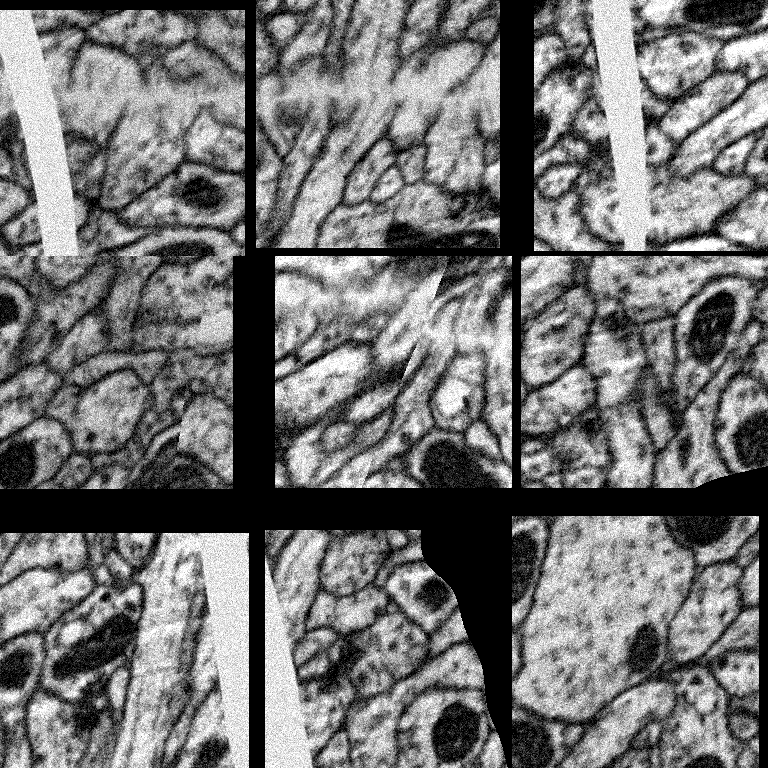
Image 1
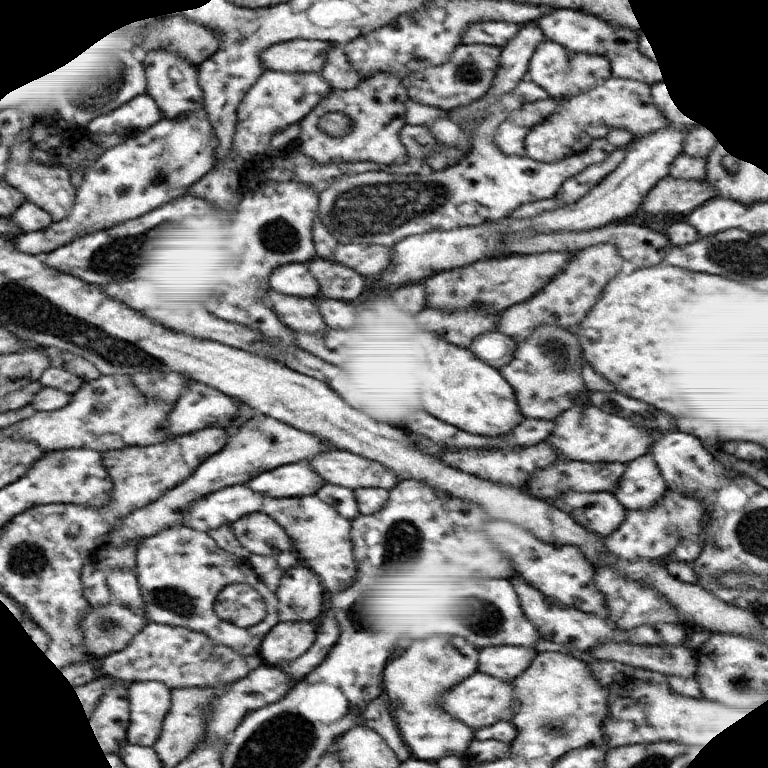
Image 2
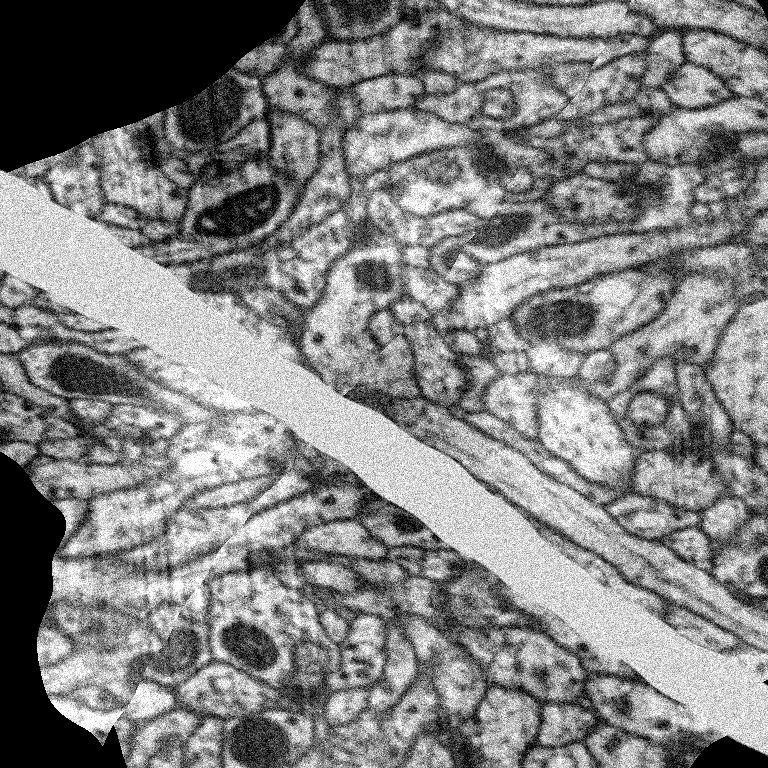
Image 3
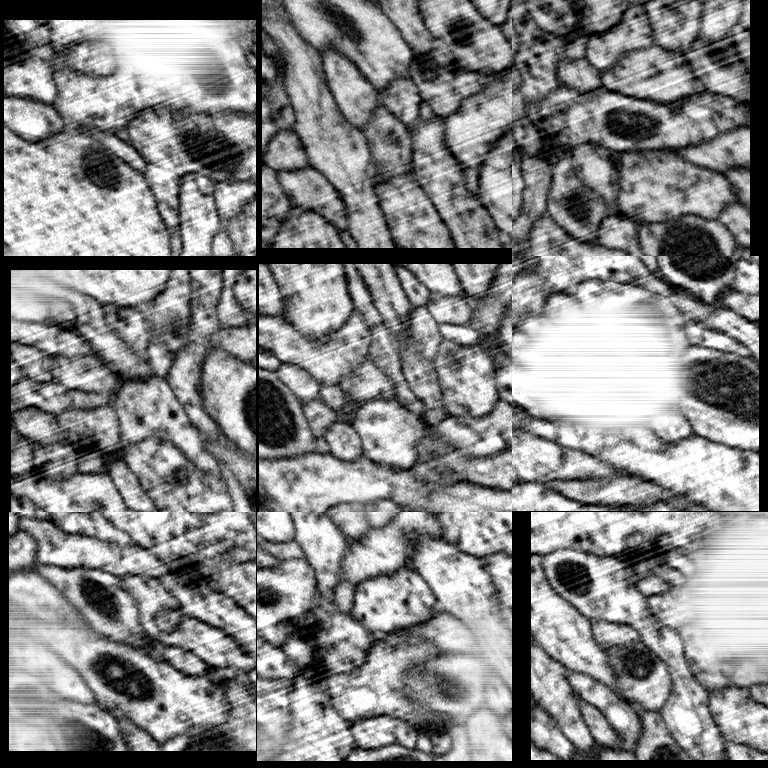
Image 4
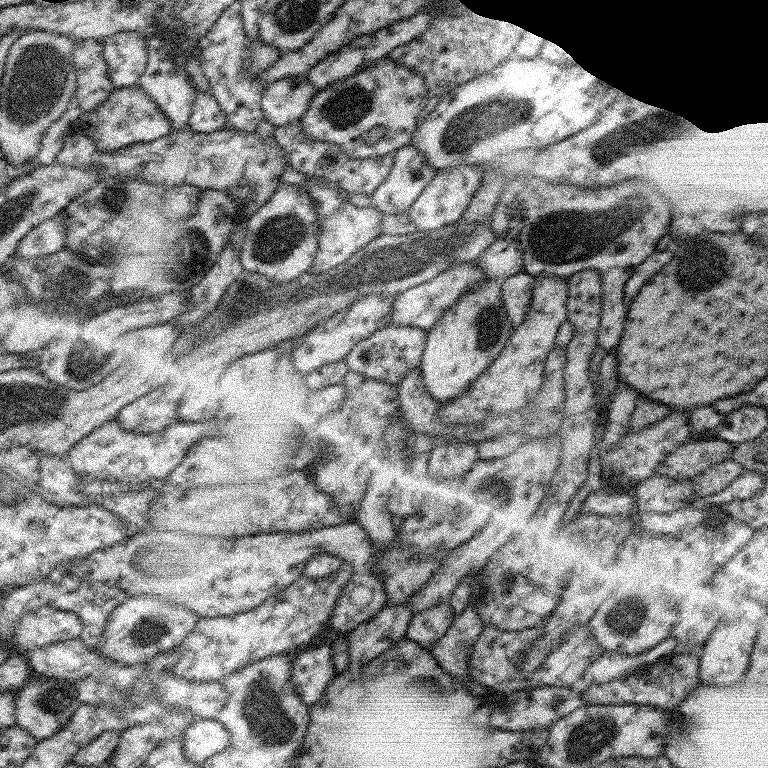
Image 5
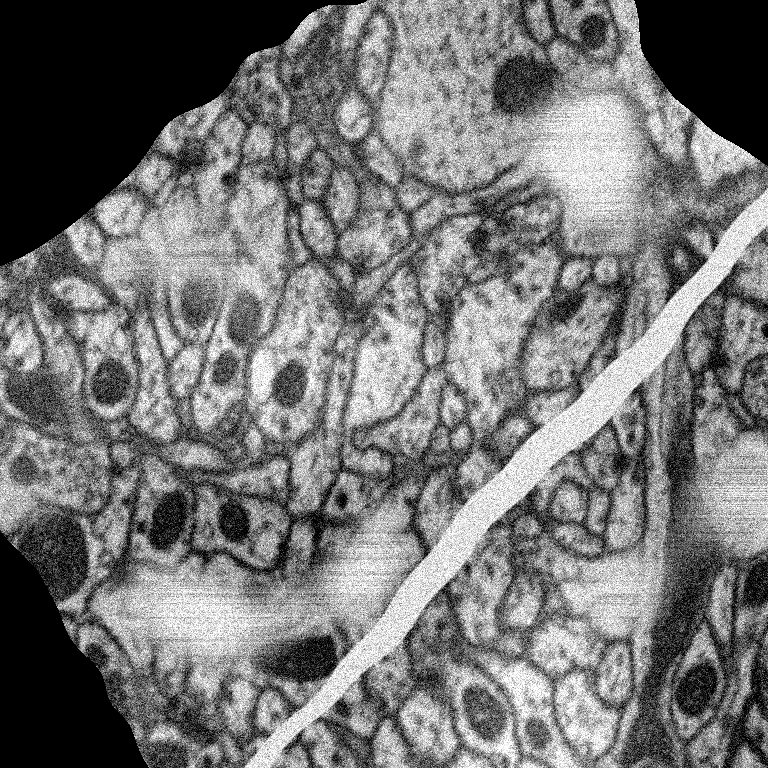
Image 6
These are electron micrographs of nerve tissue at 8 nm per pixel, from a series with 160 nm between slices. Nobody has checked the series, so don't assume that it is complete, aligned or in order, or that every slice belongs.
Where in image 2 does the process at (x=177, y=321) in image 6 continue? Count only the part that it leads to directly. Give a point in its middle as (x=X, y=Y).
(x=615, y=103)

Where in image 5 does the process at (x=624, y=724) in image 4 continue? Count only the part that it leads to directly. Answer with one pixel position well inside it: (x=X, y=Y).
(x=95, y=755)

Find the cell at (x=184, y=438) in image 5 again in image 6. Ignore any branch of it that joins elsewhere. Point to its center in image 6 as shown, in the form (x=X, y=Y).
(x=591, y=727)

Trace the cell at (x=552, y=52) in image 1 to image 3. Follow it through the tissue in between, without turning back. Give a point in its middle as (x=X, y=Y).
(x=489, y=746)

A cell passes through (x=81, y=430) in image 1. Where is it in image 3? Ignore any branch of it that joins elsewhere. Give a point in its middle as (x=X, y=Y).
(x=447, y=178)

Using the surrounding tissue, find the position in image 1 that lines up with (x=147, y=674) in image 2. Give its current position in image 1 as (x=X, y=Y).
(x=189, y=117)

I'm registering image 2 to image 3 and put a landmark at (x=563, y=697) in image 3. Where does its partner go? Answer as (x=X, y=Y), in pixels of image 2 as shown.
(x=500, y=629)

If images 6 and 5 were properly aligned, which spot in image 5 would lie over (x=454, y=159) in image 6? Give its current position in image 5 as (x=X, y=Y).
(x=665, y=349)

